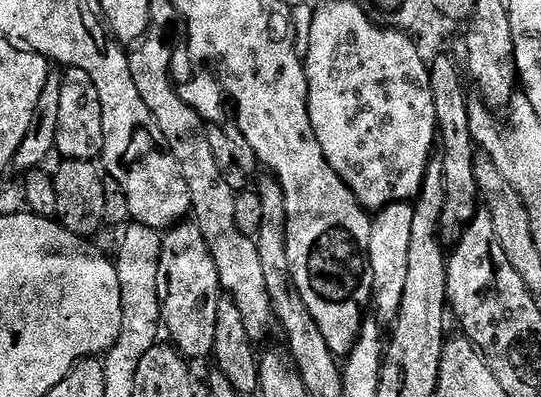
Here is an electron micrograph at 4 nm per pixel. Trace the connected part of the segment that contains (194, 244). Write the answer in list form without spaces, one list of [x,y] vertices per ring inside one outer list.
[[[199,225],[173,226],[163,235],[157,292],[160,320],[177,350],[189,360],[208,358],[218,332],[218,308],[222,287],[214,256],[202,236]]]

